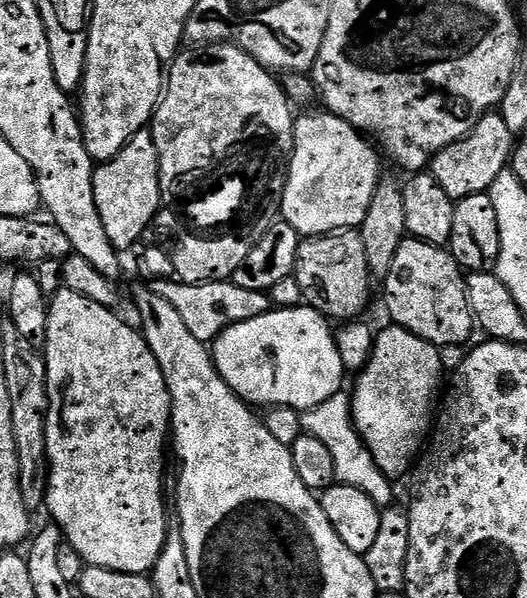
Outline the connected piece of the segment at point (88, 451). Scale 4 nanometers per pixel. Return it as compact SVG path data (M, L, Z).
M61 290L51 297L48 306L48 329L46 330L46 338L42 345L42 355L44 365L48 371L48 417L46 418L46 450L48 455L46 468L46 485L48 484L48 512L53 516L55 527L59 528L63 539L66 541L67 547L78 550L78 554L84 559L85 565L94 568L105 568L106 570L114 570L115 572L125 572L126 574L134 574L135 576L143 576L151 573L155 568L158 558L164 553L164 543L170 531L168 525L168 512L170 516L170 508L164 505L164 443L170 440L170 425L172 423L172 399L170 398L170 390L166 386L166 378L162 374L162 370L158 366L158 358L154 358L154 354L150 350L148 343L144 341L143 335L135 327L132 328L124 320L116 317L117 313L113 309L106 306L98 306L98 302L90 302L90 298L82 298L82 294L74 294L67 290Z

